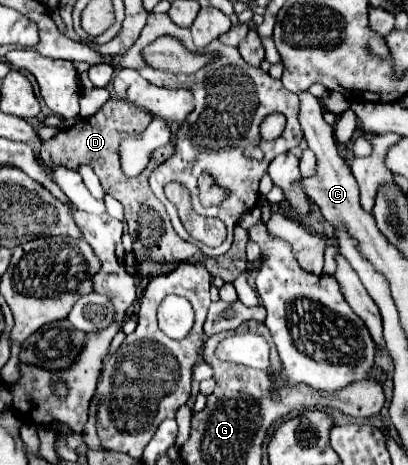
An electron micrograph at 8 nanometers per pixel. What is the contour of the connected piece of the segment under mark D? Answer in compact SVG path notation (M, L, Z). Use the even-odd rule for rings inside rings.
M110 99L90 119L80 119L72 127L62 129L50 141L44 141L40 157L48 159L50 169L62 165L66 169L76 171L80 165L90 165L94 169L94 173L98 175L104 191L124 205L126 223L128 223L130 235L134 237L134 255L136 255L136 271L138 271L138 275L156 277L156 275L162 275L162 273L168 273L168 271L176 269L180 263L194 261L194 263L206 263L208 265L208 261L210 261L212 275L220 275L226 283L232 283L246 267L248 233L242 227L236 225L234 243L232 243L230 251L222 259L218 257L218 259L212 261L212 259L204 257L202 253L198 253L196 245L190 245L188 241L178 237L178 233L172 229L166 207L156 199L156 195L152 193L152 189L148 185L150 173L154 171L154 167L164 163L174 153L174 145L170 143L170 145L166 145L162 149L156 149L150 155L150 163L146 165L146 169L138 177L124 175L124 171L120 167L120 155L118 155L118 151L120 151L120 133L128 133L128 129L146 129L150 121L152 121L152 115L142 111L140 107L128 105L126 101L120 101L120 99ZM218 267L220 267L220 273L218 273Z

